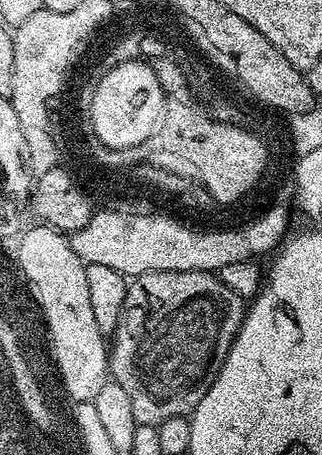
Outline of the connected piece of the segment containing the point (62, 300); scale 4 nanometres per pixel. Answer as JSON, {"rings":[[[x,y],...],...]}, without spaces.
{"rings":[[[44,223],[34,226],[16,242],[20,250],[19,265],[25,272],[24,284],[43,318],[51,361],[54,366],[57,364],[61,385],[70,402],[93,401],[111,374],[107,337],[99,331],[99,323],[95,323],[95,315],[91,312],[86,264],[75,255],[70,238],[61,230]]]}

